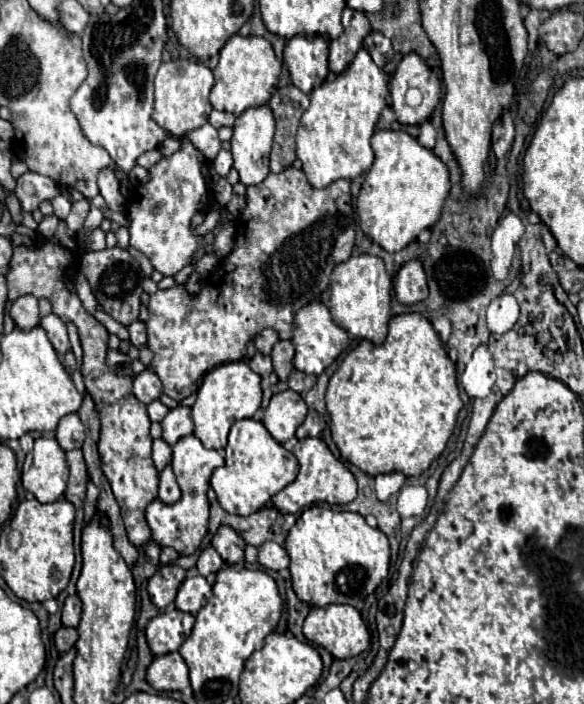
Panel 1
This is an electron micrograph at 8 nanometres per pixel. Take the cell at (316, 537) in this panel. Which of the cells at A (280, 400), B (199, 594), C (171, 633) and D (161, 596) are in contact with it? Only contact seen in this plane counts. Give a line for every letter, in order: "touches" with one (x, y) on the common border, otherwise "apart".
A: apart
B: apart
C: apart
D: apart

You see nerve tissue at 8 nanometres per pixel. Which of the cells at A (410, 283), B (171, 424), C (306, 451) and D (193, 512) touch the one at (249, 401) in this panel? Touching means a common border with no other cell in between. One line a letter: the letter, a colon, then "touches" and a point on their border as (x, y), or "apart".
A: apart
B: touches (192, 420)
C: apart
D: touches (205, 446)

